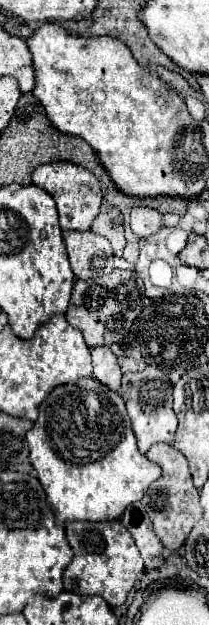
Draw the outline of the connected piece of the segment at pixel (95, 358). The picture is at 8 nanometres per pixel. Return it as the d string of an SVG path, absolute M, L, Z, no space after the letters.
M96 346L92 348L92 364L94 364L94 372L92 376L100 382L104 382L110 390L118 390L120 388L120 366L116 362L116 356L112 354L112 350L108 346Z

